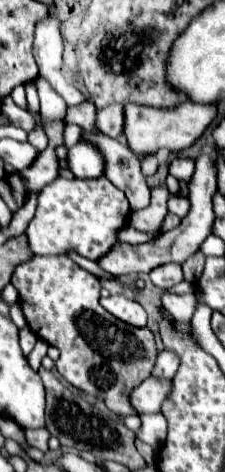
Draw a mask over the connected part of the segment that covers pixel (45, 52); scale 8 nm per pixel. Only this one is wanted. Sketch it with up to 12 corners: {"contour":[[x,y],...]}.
{"contour":[[59,20],[35,28],[39,76],[69,104],[87,100],[61,72]]}

